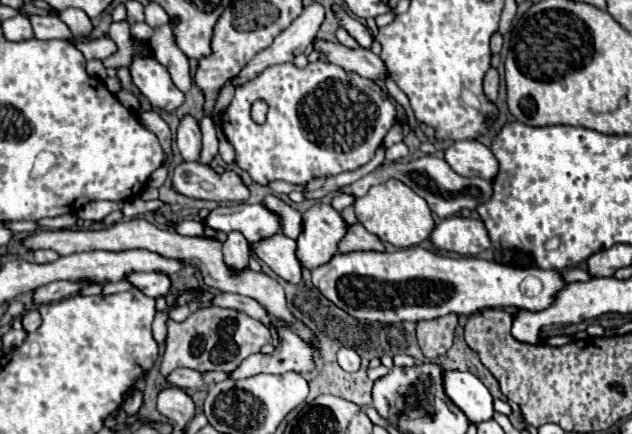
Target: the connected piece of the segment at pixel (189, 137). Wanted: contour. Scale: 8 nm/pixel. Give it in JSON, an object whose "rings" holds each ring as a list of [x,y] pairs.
{"rings":[[[183,115],[177,127],[177,145],[185,161],[197,161],[199,159],[199,147],[201,147],[201,131],[199,121],[193,115]]]}

